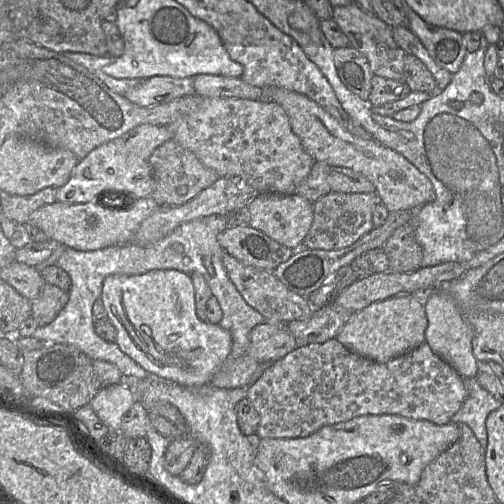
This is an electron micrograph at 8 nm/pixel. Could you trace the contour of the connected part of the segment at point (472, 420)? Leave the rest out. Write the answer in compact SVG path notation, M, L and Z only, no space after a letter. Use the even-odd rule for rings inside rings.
M465 378L465 383L467 396L461 408L451 418L451 422L469 426L481 446L486 449L488 444L486 419L502 403L482 388L475 378Z

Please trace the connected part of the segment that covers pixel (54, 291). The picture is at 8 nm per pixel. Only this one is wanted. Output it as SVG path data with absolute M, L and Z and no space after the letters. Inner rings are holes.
M45 283L36 298L31 301L31 317L39 326L51 323L69 300L69 292Z

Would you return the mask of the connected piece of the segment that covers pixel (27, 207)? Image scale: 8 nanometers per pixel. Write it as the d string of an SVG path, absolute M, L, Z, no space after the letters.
M48 187L33 195L1 194L1 211L9 219L26 224L30 214L40 207L57 202L57 188Z

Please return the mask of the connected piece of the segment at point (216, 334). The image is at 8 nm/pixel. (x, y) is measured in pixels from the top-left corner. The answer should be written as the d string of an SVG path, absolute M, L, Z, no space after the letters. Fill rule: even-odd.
M157 269L139 275L109 275L103 281L101 299L105 314L116 329L116 344L149 375L156 375L185 387L202 386L209 383L231 352L231 333L219 324L198 317L191 275L182 271Z

